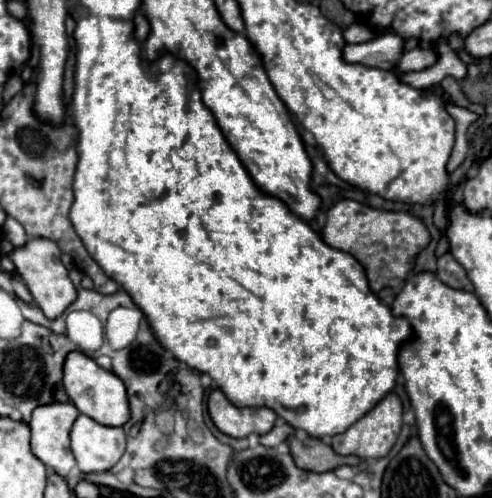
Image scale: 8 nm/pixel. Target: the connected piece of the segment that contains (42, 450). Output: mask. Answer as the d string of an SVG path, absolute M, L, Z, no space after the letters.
M54 403L52 407L38 407L30 421L32 453L64 479L76 465L70 451L70 429L78 415L72 403Z

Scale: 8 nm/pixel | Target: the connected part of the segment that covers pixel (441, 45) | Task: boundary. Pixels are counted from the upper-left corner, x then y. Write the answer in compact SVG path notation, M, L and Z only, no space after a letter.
M440 37L436 41L436 51L440 53L440 59L424 71L414 71L414 73L406 73L402 75L402 79L408 79L408 83L412 83L412 87L430 87L430 85L438 85L446 75L452 75L456 79L462 79L466 75L466 65L460 61L460 57L452 51L452 47L448 45L448 41L444 37Z

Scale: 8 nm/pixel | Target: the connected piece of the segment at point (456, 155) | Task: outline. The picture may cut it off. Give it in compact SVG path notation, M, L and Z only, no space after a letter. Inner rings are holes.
M448 103L448 113L452 117L458 119L458 129L456 129L456 143L454 143L454 149L452 149L452 155L450 155L450 161L446 163L446 171L452 173L466 157L466 151L468 151L468 141L466 141L466 127L472 123L472 121L466 121L470 117L470 113L466 109L458 111L456 105ZM456 109L456 111L454 111Z

